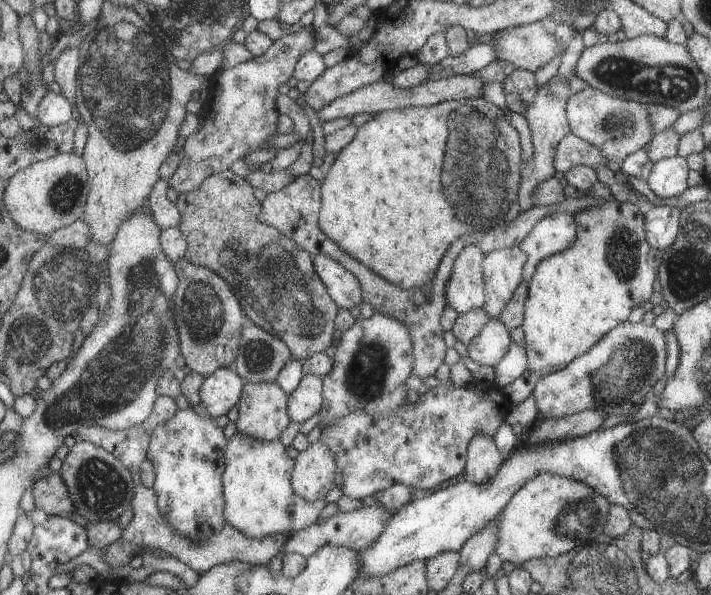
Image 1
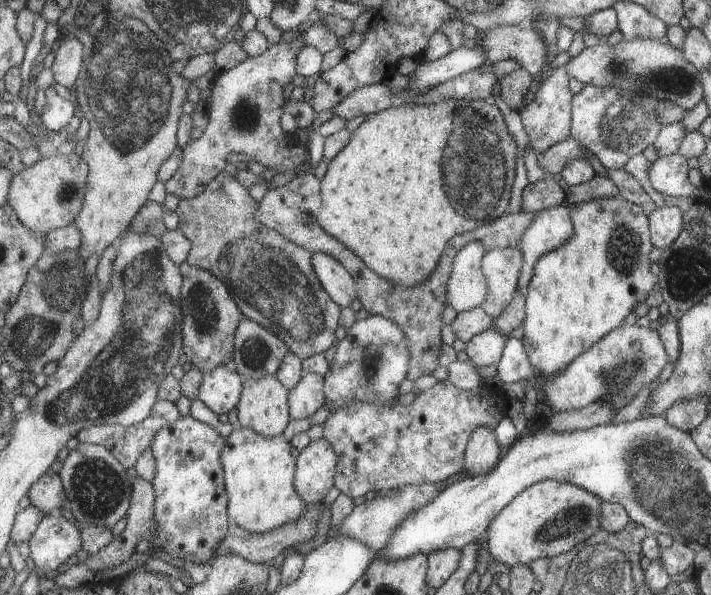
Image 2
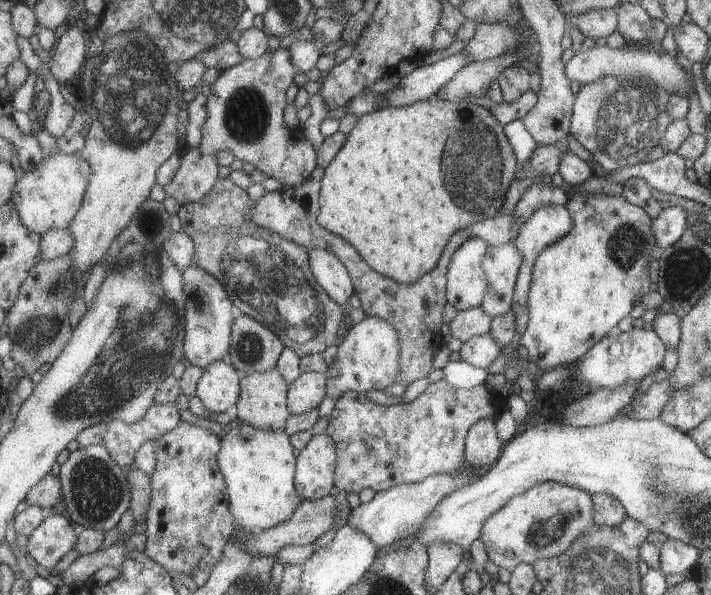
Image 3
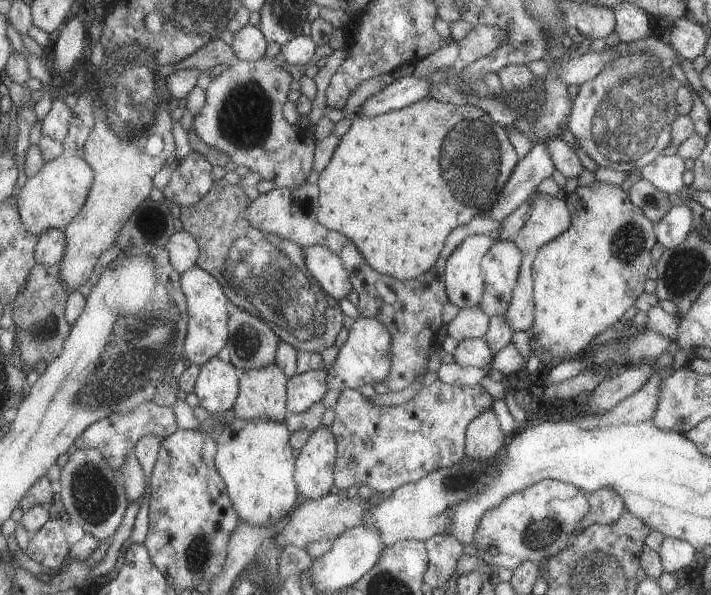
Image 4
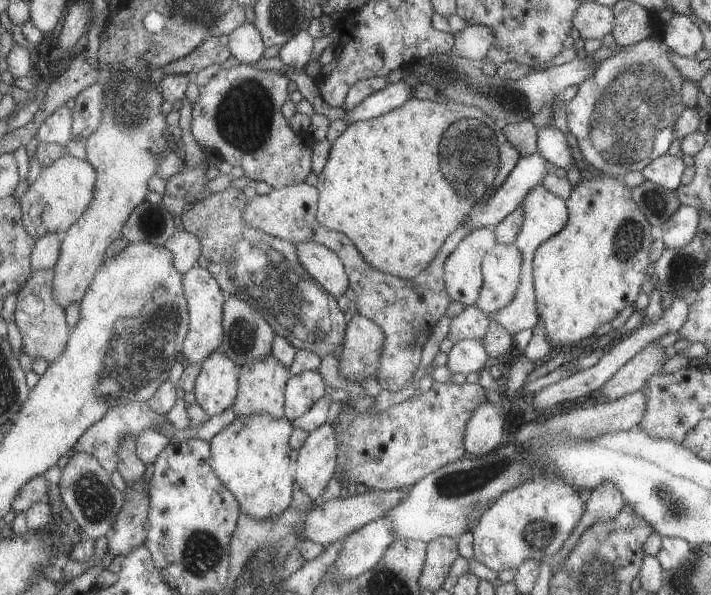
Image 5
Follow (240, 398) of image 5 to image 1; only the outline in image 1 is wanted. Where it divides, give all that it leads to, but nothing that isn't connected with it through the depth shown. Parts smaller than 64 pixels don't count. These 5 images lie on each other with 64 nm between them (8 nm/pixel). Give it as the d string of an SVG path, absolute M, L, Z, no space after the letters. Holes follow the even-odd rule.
M274 382L246 383L241 396L235 429L260 442L278 439L287 427L288 396Z

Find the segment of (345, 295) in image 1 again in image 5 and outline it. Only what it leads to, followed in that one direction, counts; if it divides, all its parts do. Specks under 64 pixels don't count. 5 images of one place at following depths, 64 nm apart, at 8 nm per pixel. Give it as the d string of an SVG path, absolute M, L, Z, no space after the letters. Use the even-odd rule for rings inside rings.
M318 243L295 244L297 259L313 280L330 296L344 295L349 286L348 276L337 254Z

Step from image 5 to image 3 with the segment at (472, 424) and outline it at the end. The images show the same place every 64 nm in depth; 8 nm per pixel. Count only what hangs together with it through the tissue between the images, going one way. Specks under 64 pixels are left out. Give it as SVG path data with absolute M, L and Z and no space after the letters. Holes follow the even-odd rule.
M493 419L479 420L469 428L464 440L464 466L475 470L489 469L504 446L496 436Z

